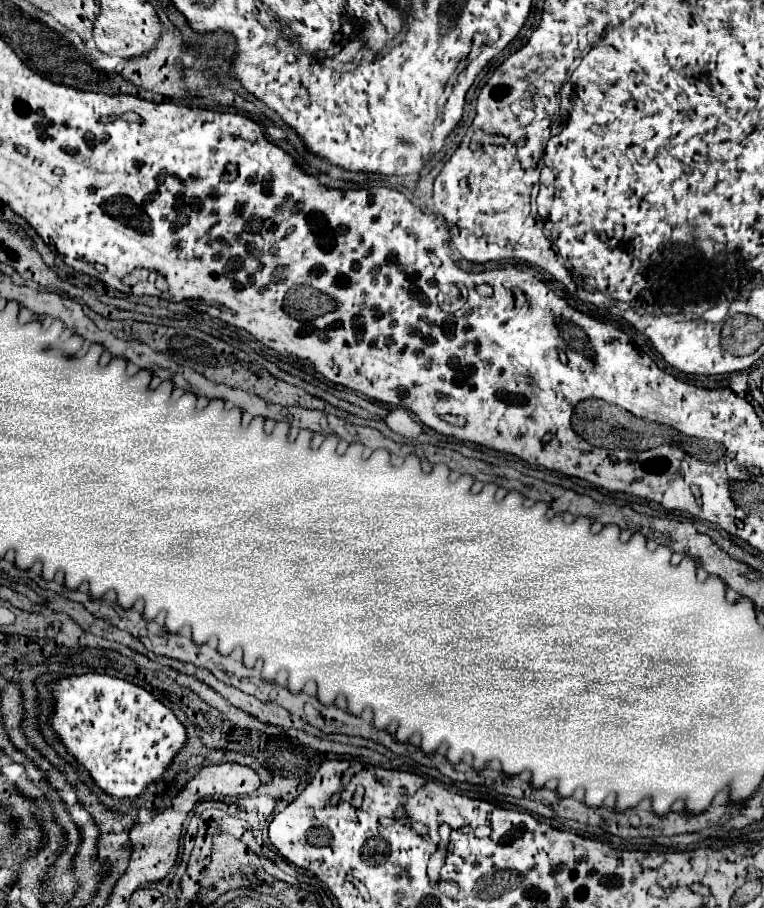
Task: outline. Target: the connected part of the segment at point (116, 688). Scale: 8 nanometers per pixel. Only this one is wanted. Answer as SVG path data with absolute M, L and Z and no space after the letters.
M84 674L52 682L50 690L56 698L52 728L68 752L88 768L94 782L116 800L140 796L186 742L186 730L176 716L150 692L126 680Z

